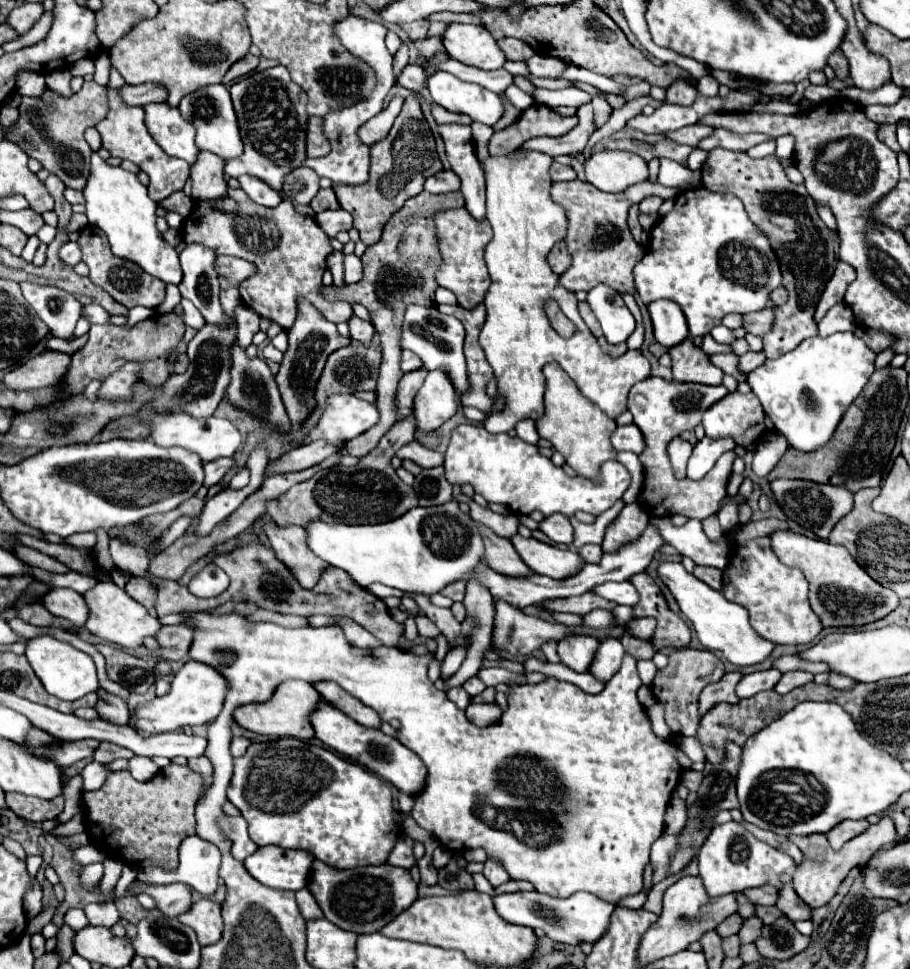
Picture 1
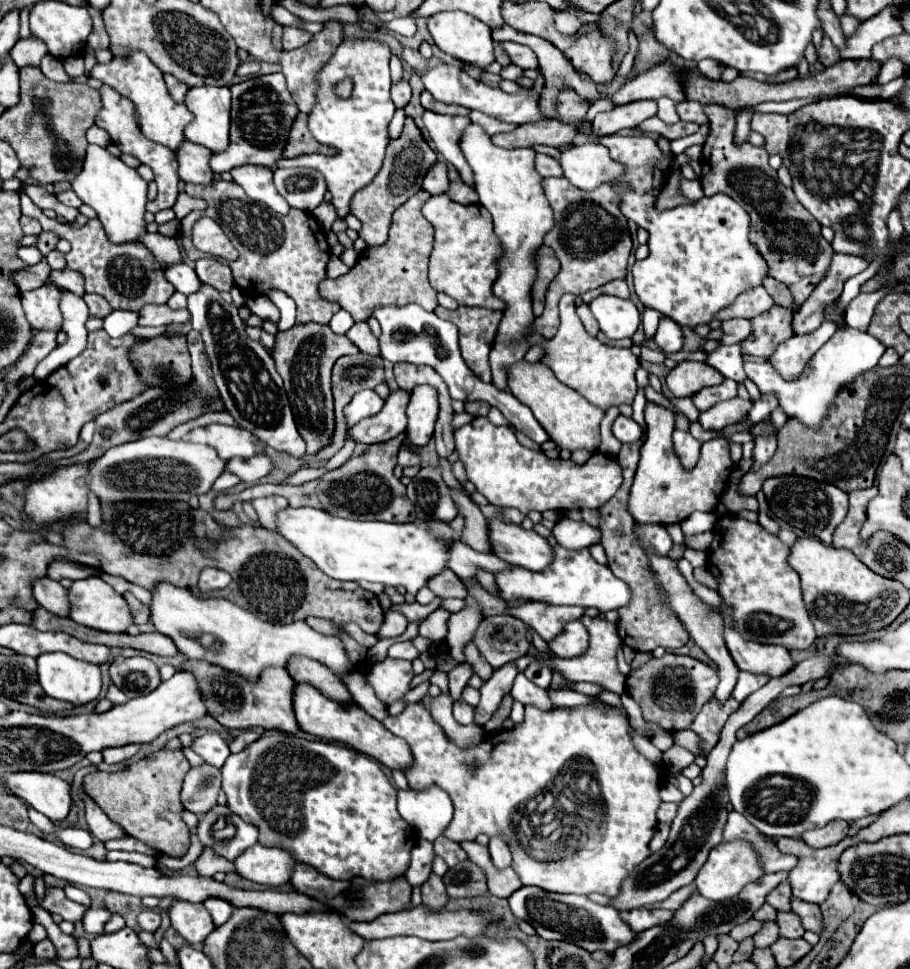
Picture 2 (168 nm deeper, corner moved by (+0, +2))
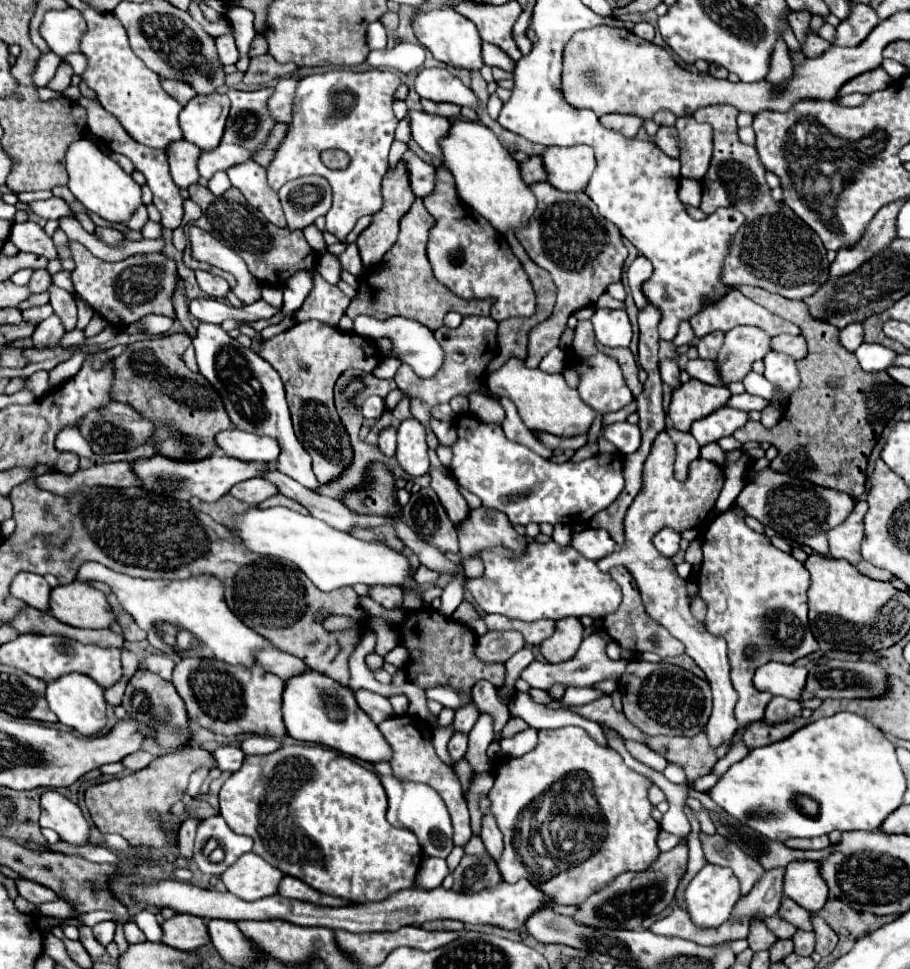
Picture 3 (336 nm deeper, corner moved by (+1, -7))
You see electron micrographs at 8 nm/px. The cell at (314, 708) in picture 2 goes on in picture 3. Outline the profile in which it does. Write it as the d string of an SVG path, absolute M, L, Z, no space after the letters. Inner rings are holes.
M308 669L306 673L300 673L298 677L290 677L290 681L286 681L282 697L282 717L292 739L318 743L348 757L370 763L388 761L392 755L392 749L382 737L376 723L372 723L372 719L358 707L354 691L350 687L338 685L336 681L314 669Z

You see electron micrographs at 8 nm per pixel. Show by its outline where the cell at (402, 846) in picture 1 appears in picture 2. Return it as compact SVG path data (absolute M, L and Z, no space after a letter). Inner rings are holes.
M421 838L415 844L415 848L411 850L411 862L409 862L409 868L407 868L407 874L405 874L411 886L421 886L429 878L433 856L435 856L433 844Z

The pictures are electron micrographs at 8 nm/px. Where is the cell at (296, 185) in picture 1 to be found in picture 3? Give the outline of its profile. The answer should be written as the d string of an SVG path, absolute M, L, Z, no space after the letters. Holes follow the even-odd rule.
M318 175L298 177L298 181L288 181L280 189L280 203L284 207L286 229L304 229L328 213L332 191L328 181Z

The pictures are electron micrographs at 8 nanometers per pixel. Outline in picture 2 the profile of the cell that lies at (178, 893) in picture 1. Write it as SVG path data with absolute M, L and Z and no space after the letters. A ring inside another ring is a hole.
M145 910L139 914L139 926L141 930L145 932L155 932L159 926L161 926L161 914L155 912L155 910Z

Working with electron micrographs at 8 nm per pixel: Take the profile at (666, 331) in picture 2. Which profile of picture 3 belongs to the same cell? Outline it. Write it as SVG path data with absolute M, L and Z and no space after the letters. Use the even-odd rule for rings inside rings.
M674 359L660 361L660 375L662 375L662 381L666 385L670 385L672 389L680 387L680 369L678 369L678 365L676 365Z

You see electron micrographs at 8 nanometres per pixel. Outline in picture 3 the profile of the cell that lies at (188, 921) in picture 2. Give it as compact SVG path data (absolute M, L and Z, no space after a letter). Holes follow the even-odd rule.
M178 913L172 919L162 923L162 943L180 949L180 951L194 951L210 941L208 927L202 917Z

